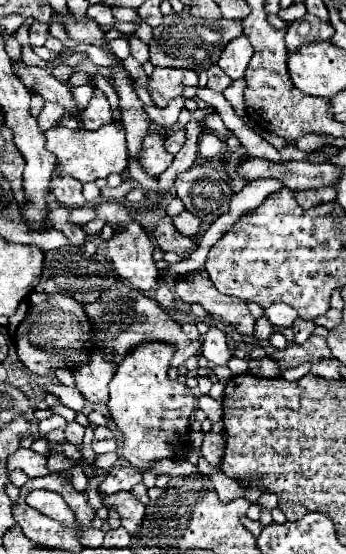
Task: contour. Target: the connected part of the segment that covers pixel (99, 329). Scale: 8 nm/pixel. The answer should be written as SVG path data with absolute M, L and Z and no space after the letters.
M115 284L111 290L103 292L97 302L85 304L85 310L89 314L89 320L93 324L93 338L91 338L91 358L81 368L73 370L77 390L95 404L107 404L109 400L109 382L113 374L117 372L119 362L131 350L135 344L147 342L147 340L163 340L177 344L177 352L173 356L173 366L183 366L187 358L197 356L201 350L201 342L187 340L185 332L173 318L159 308L159 302L155 302L149 296L143 296L139 290L129 288L125 284Z

